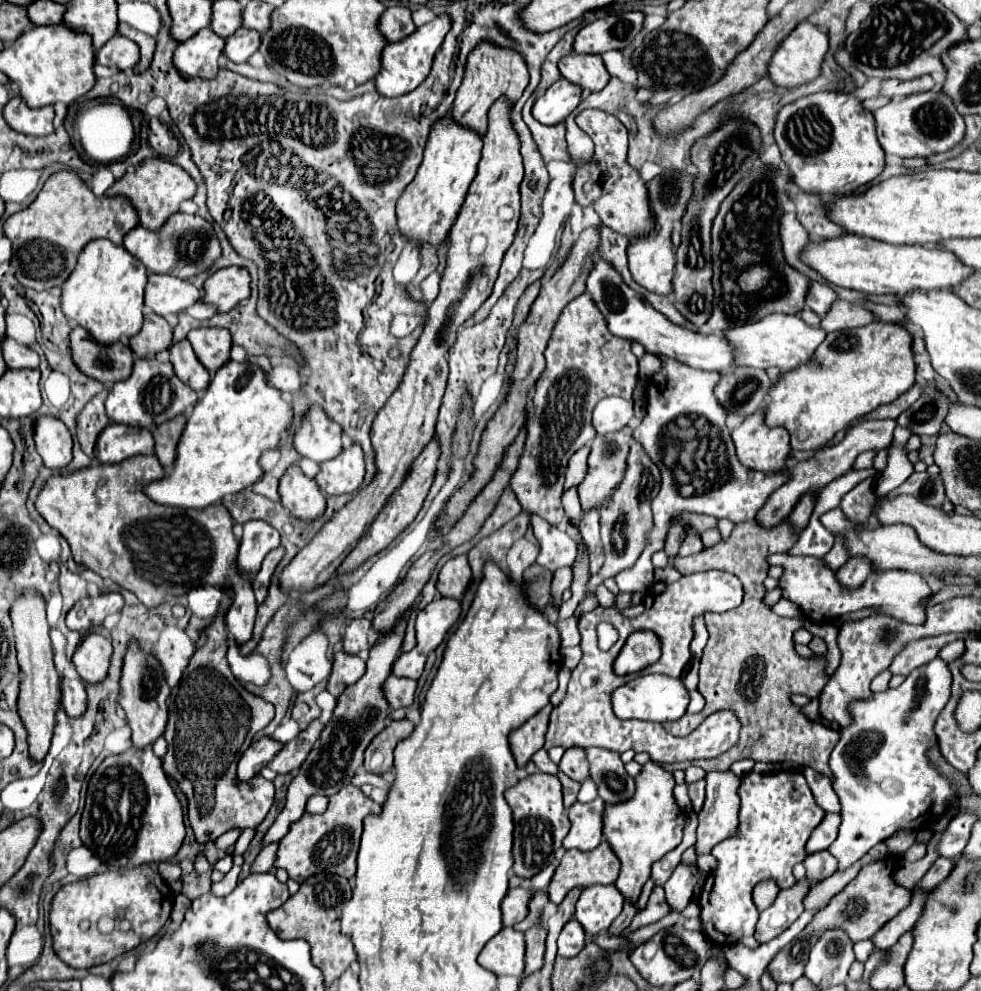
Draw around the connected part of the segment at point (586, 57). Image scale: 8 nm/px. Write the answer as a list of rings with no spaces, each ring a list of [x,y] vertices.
[[[571,52],[559,60],[559,70],[569,82],[579,84],[589,92],[599,92],[609,82],[609,72],[603,64],[603,58],[597,54]]]

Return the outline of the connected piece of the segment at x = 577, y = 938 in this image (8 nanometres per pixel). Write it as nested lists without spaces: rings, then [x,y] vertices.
[[[569,920],[563,926],[557,944],[559,944],[559,956],[563,958],[577,956],[585,946],[585,932],[581,930],[581,924],[577,920]]]

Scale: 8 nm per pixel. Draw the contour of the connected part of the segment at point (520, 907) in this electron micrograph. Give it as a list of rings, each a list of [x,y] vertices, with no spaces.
[[[513,888],[507,892],[505,902],[501,904],[505,926],[515,926],[517,922],[525,920],[525,914],[529,914],[529,898],[531,892],[525,888]]]

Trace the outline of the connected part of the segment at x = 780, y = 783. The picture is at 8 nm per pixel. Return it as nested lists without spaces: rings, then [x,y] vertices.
[[[751,772],[741,778],[737,794],[741,798],[741,834],[739,838],[723,840],[713,848],[711,854],[715,856],[717,866],[707,876],[699,898],[701,932],[721,948],[737,944],[743,936],[753,936],[759,912],[751,900],[751,892],[757,882],[771,878],[779,888],[789,888],[797,882],[793,866],[805,860],[805,844],[825,816],[801,772]]]

